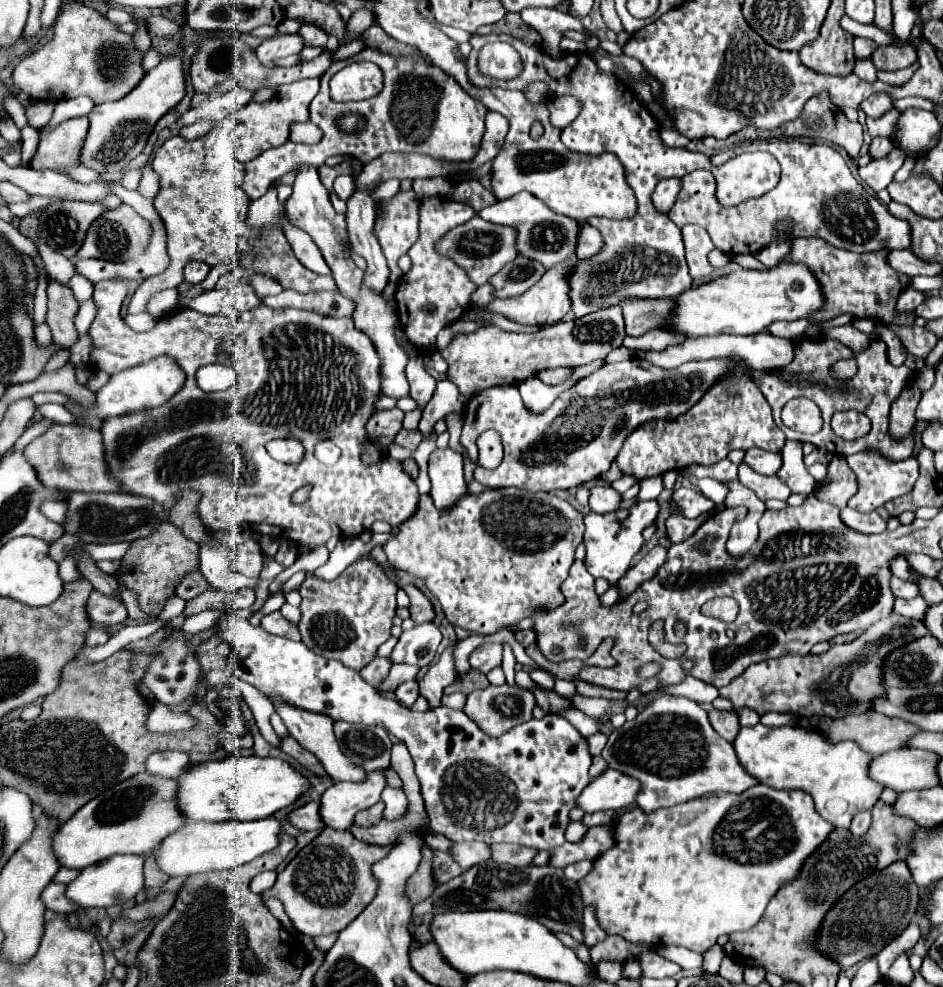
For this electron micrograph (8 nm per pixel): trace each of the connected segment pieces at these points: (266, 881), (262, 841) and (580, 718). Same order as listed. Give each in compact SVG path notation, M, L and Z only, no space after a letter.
M265 871L265 873L259 873L259 875L255 875L253 879L251 879L251 889L253 889L253 893L257 893L257 895L261 895L265 889L269 889L273 883L275 883L275 877L277 877L277 873L275 871Z
M267 817L261 821L221 821L221 823L187 823L181 831L169 835L153 853L157 855L157 865L167 875L195 875L207 871L221 871L245 865L279 845L281 821L275 817Z
M567 709L567 711L561 711L561 715L563 717L567 717L577 729L579 729L579 733L581 735L585 735L585 737L589 737L589 735L595 735L597 731L599 731L599 725L597 725L597 719L593 719L593 717L589 717L589 715L585 715L583 711L579 711L579 709Z

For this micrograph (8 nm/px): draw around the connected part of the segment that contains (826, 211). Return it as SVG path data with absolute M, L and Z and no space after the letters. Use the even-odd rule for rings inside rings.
M799 141L761 143L761 149L769 151L781 165L781 181L773 191L757 199L747 199L739 205L725 207L717 203L715 177L711 171L701 169L681 179L683 187L667 217L677 227L689 223L701 225L707 229L715 247L731 257L739 253L755 255L761 251L761 247L773 241L775 221L783 217L793 219L797 237L821 237L827 243L847 251L867 253L883 247L911 249L909 221L893 217L885 205L871 197L851 175L851 169L839 151L829 145L807 145Z

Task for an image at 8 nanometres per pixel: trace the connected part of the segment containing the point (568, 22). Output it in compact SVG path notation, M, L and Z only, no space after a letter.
M527 7L527 9L521 9L519 15L523 17L523 21L539 31L541 35L542 47L546 49L552 56L556 56L561 53L560 41L565 31L581 31L586 32L575 17L567 15L567 13L561 13L557 9L535 9L535 7Z

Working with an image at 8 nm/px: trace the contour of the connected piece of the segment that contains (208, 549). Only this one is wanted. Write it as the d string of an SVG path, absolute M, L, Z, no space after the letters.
M201 543L201 573L215 589L223 589L223 591L237 591L243 587L255 589L259 583L259 579L231 575L223 547L215 543Z

